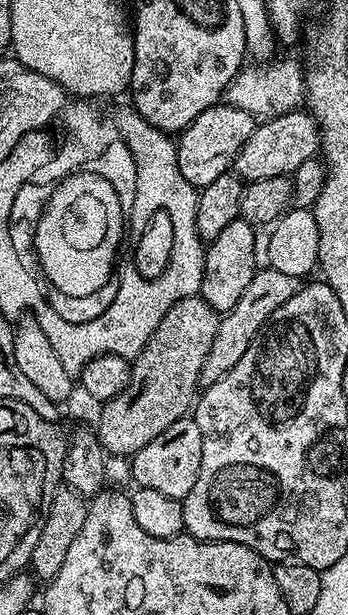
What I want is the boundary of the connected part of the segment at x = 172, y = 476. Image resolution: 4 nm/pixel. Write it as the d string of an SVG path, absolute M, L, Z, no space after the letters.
M186 414L182 420L171 422L159 438L151 438L143 450L132 456L132 483L138 488L159 490L159 494L167 494L167 498L184 501L185 496L191 494L191 486L195 486L195 478L199 478L202 462L203 434L199 434L199 426L192 415Z

